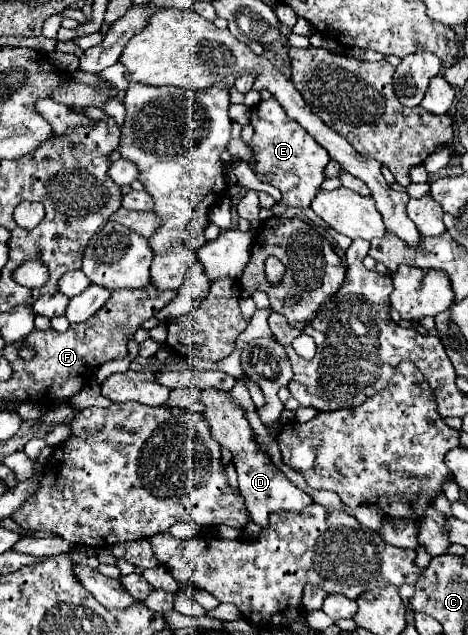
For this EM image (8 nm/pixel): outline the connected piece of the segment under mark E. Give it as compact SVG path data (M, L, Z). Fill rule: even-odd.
M276 98L262 100L250 112L250 124L254 126L254 136L250 148L254 150L256 170L264 176L266 182L276 186L282 192L282 200L272 206L272 214L282 216L286 208L310 208L314 194L318 194L324 180L324 168L330 162L326 150L294 120L286 116Z

